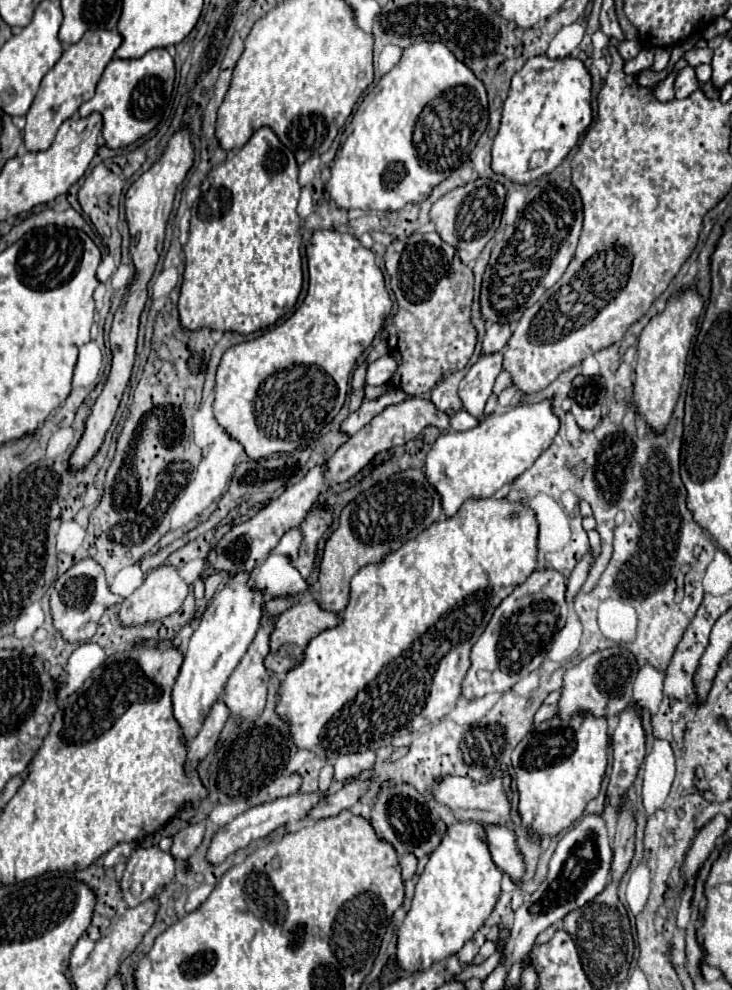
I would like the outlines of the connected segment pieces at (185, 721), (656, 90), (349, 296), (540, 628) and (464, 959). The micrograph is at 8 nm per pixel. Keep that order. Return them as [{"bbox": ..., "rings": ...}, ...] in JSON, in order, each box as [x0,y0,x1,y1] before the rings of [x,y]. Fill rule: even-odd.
[{"bbox":[173,572,265,742],"rings":[[[241,572],[221,586],[213,604],[201,616],[201,622],[193,632],[189,648],[183,656],[183,664],[173,686],[173,716],[185,742],[193,740],[201,730],[203,720],[225,690],[227,678],[241,662],[243,654],[247,652],[251,640],[259,630],[259,622],[263,618],[261,608],[265,600],[261,590],[253,590],[247,584],[249,578],[249,572]]]},{"bbox":[653,72,677,102],"rings":[[[671,72],[665,80],[661,80],[661,82],[657,82],[653,86],[653,94],[655,94],[655,98],[659,102],[669,102],[669,100],[675,98],[673,96],[673,82],[675,82],[675,78],[677,78],[677,72]]]},{"bbox":[213,230,393,460],"rings":[[[317,230],[306,247],[306,257],[309,262],[309,290],[303,304],[283,324],[267,330],[259,338],[229,348],[217,368],[213,402],[215,420],[233,440],[243,444],[245,454],[251,460],[307,446],[311,438],[319,436],[319,432],[331,424],[345,402],[349,378],[359,356],[371,346],[375,334],[383,326],[383,320],[393,308],[385,290],[384,276],[375,264],[375,254],[363,248],[353,234]]]},{"bbox":[463,570,565,700],"rings":[[[535,570],[519,584],[497,608],[485,632],[471,648],[471,668],[463,682],[463,696],[467,700],[483,698],[491,692],[507,692],[515,682],[529,676],[543,662],[543,652],[553,642],[555,634],[565,626],[565,578],[555,570]],[[477,670],[491,670],[487,682],[477,680]]]},{"bbox":[457,932,485,966],"rings":[[[477,932],[477,934],[461,948],[461,952],[459,952],[457,956],[459,956],[459,960],[461,960],[463,966],[467,966],[467,964],[473,962],[473,958],[475,958],[475,954],[479,952],[479,948],[481,948],[483,942],[485,942],[485,936],[483,936],[481,932]]]}]

